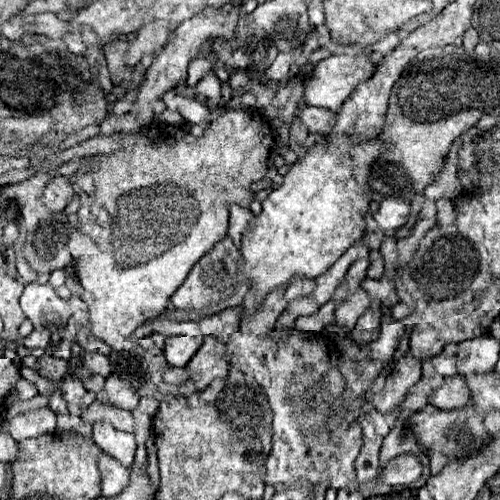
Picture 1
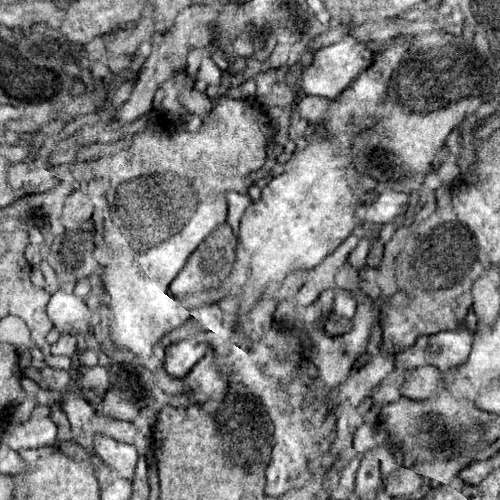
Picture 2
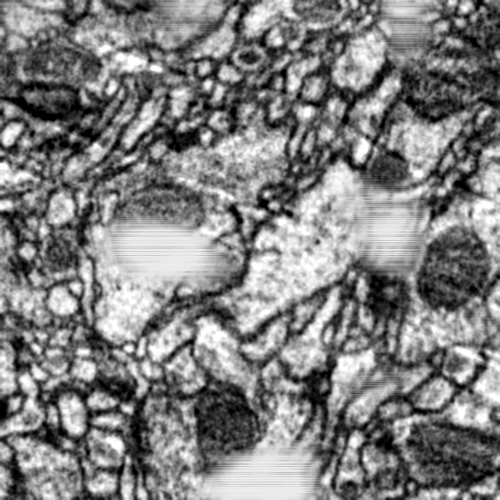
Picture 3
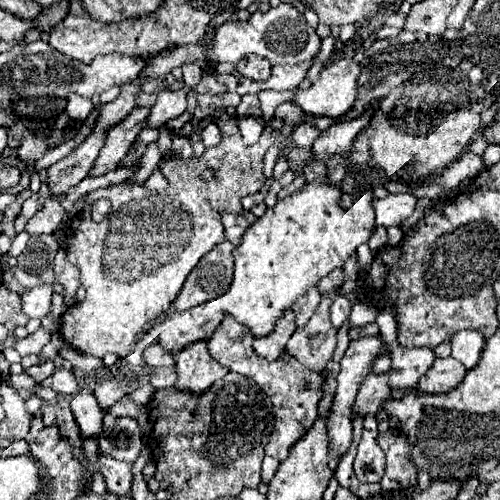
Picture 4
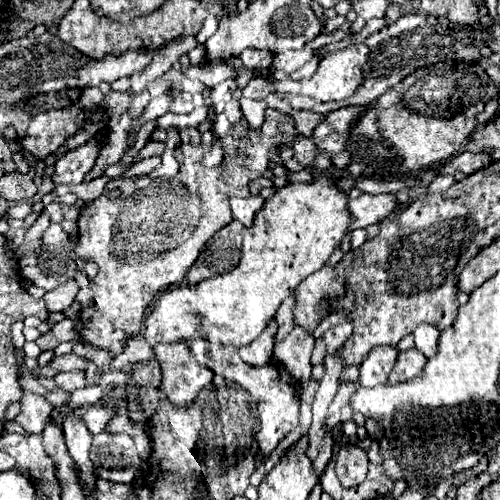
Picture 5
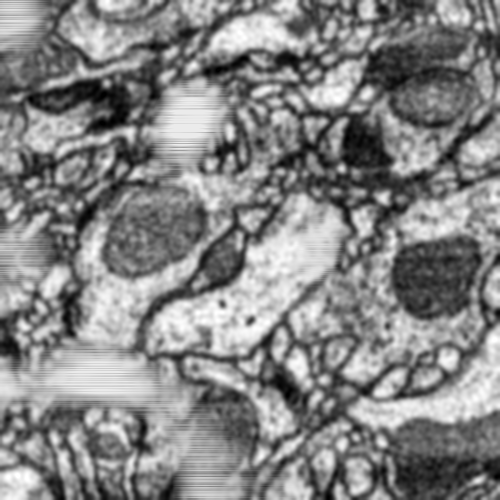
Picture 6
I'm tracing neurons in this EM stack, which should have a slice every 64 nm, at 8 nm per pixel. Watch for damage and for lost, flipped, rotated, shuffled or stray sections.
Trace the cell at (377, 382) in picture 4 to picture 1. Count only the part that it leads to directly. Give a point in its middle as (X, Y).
(407, 372)

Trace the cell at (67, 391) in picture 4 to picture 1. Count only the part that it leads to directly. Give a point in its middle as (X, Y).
(99, 363)

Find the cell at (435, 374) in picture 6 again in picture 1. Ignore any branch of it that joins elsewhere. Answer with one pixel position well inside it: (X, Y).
(454, 396)

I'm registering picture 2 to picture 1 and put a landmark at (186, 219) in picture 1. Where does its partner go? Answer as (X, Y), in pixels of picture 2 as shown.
(185, 207)

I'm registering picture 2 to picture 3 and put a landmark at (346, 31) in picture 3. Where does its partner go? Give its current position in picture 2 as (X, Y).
(314, 44)

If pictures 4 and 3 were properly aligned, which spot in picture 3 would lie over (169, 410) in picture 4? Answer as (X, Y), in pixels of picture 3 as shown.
(155, 421)

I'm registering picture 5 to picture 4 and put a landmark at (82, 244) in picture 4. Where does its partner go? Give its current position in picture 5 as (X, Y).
(95, 228)

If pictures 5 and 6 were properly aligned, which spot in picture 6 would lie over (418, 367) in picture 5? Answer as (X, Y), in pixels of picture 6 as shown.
(439, 385)

